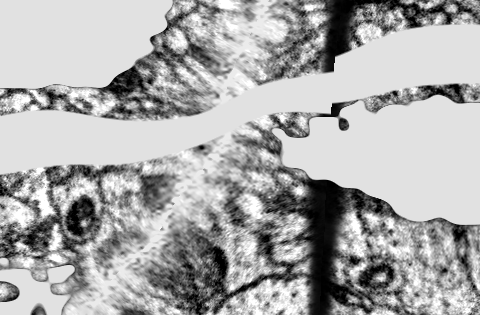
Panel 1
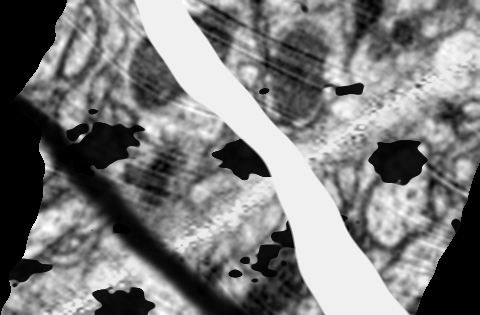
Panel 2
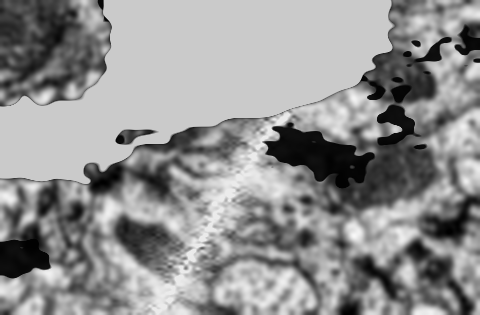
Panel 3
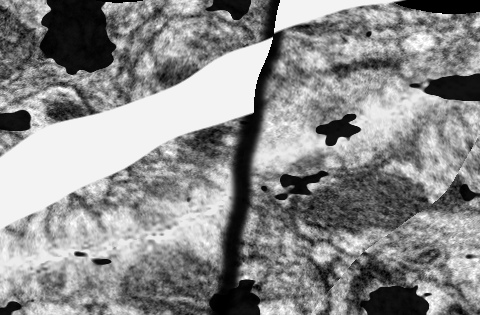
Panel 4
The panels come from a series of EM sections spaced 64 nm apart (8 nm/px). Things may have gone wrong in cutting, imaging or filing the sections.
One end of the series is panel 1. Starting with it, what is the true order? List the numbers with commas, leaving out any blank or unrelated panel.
1, 4, 3, 2

